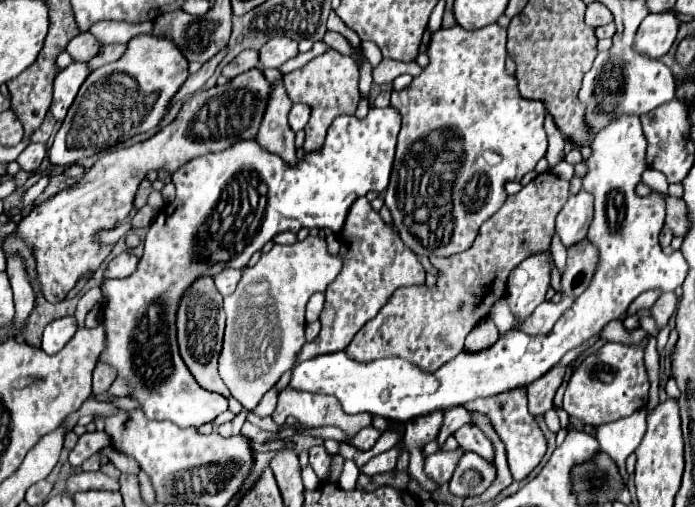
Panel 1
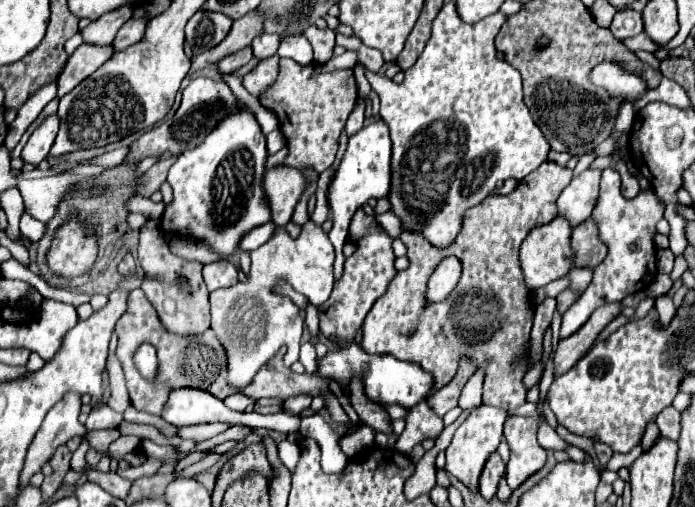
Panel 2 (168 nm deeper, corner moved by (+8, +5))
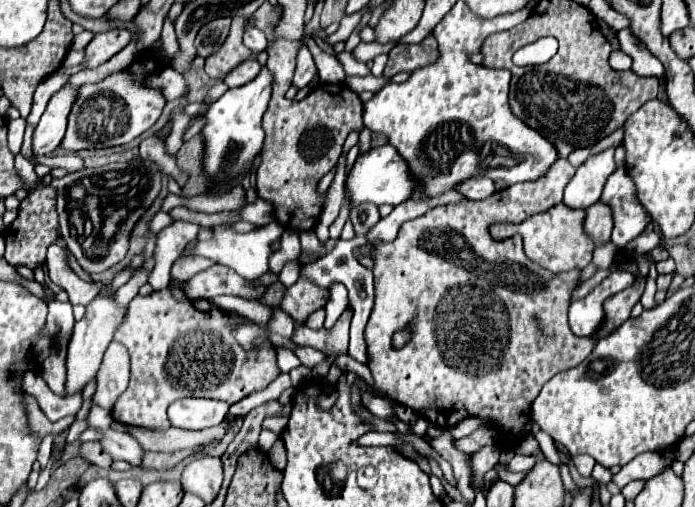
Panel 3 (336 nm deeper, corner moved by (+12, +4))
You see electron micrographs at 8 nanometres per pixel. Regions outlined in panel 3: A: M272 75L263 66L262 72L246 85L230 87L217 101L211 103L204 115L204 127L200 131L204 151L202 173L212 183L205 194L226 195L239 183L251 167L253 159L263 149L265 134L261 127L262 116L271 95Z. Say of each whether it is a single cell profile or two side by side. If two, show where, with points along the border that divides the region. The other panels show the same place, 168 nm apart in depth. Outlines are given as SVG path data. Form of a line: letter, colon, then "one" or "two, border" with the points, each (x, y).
A: one

